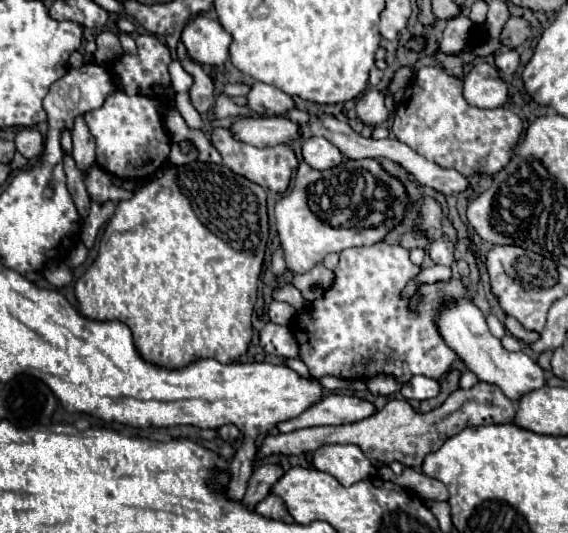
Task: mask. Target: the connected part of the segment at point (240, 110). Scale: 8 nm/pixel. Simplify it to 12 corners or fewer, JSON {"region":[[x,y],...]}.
{"region":[[227,94],[217,96],[213,118],[225,118],[231,114],[249,114],[247,106],[237,106]]}

